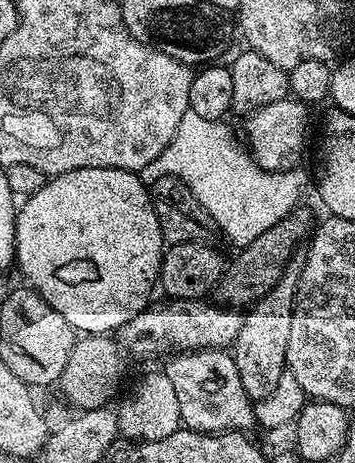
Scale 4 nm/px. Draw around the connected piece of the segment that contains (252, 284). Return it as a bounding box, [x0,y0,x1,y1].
[213,206,313,310]

